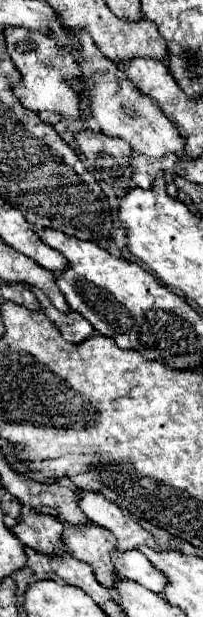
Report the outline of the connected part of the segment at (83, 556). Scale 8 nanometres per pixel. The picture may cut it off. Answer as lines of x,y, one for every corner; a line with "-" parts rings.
74,525
62,531
62,541
76,559
88,563
94,569
100,585
112,589
114,565
110,561
112,549
116,549
116,537
100,525

